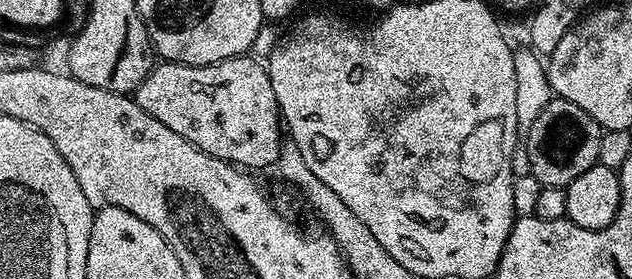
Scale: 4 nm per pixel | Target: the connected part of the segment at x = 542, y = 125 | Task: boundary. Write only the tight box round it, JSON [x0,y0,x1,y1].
[524,96,602,189]

